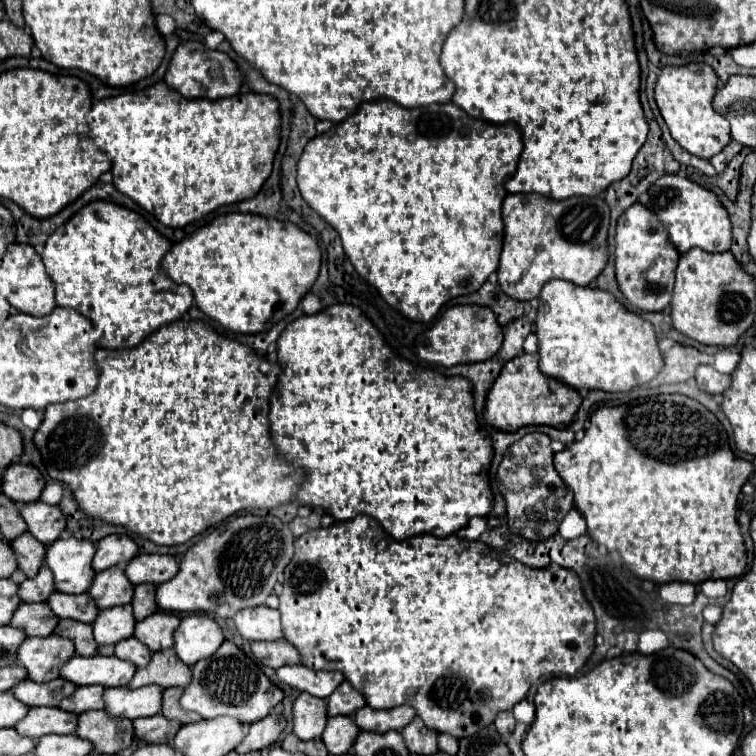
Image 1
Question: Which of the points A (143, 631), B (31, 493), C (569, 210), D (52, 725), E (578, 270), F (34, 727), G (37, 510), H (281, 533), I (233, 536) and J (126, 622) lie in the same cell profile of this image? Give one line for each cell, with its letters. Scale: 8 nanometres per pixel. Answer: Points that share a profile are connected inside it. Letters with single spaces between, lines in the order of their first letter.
A
B
C E
D F
G
H I
J

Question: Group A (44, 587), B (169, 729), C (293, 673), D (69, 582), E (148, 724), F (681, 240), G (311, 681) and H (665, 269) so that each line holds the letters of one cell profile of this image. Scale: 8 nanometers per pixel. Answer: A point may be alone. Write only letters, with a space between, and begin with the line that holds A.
A
B E
C G
D
F
H

